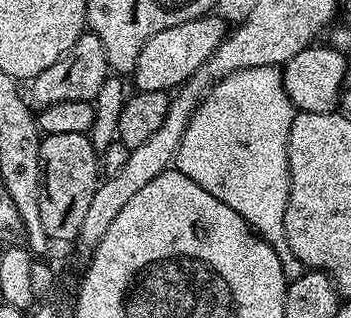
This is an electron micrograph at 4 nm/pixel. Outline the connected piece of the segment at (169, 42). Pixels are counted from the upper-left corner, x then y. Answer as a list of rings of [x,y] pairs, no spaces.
[[[203,16],[184,24],[176,24],[172,28],[164,28],[164,32],[156,32],[156,36],[144,44],[134,65],[132,79],[138,85],[135,87],[141,92],[170,92],[183,86],[220,48],[228,35],[228,26],[214,17]]]

